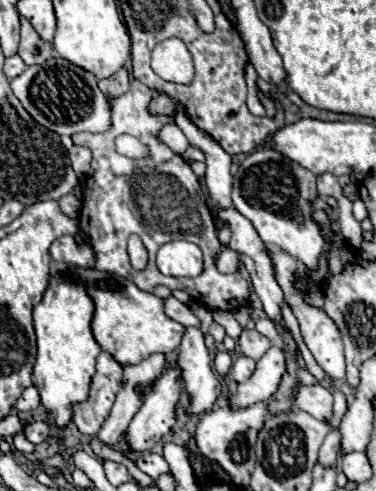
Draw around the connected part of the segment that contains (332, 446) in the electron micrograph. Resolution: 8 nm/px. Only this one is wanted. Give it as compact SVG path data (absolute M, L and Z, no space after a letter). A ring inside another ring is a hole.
M332 430L320 448L318 464L322 464L324 468L332 468L338 462L338 454L340 454L340 432Z

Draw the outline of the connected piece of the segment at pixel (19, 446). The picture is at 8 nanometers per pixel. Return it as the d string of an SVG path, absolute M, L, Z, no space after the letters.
M18 432L18 434L14 436L14 446L16 446L16 450L20 450L22 454L32 454L32 452L34 452L34 444L24 436L24 432Z

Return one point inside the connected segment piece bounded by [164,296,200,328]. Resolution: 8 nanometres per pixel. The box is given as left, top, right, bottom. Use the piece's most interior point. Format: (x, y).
(173, 309)

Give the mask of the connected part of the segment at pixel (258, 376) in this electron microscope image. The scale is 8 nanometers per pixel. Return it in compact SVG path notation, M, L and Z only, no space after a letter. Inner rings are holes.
M272 346L256 362L254 374L244 384L238 384L236 392L228 398L228 406L234 410L242 410L256 402L266 402L278 390L278 384L284 372L286 372L284 352Z

